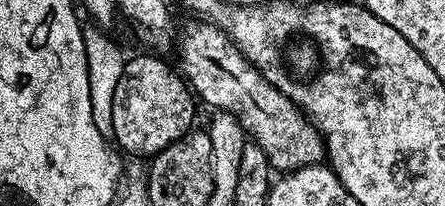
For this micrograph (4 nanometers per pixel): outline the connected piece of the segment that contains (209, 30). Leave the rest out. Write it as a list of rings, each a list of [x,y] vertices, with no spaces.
[[[194,19],[191,22],[182,33],[182,61],[186,64],[185,78],[196,94],[197,100],[201,104],[203,101],[204,104],[211,105],[211,110],[233,114],[247,134],[262,148],[264,155],[268,155],[271,170],[293,171],[303,169],[305,165],[319,164],[326,157],[326,143],[322,140],[322,134],[318,132],[318,126],[309,116],[294,105],[292,99],[288,99],[279,89],[272,87],[268,79],[264,79],[264,75],[258,72],[238,50],[238,44],[226,30],[201,19]]]

